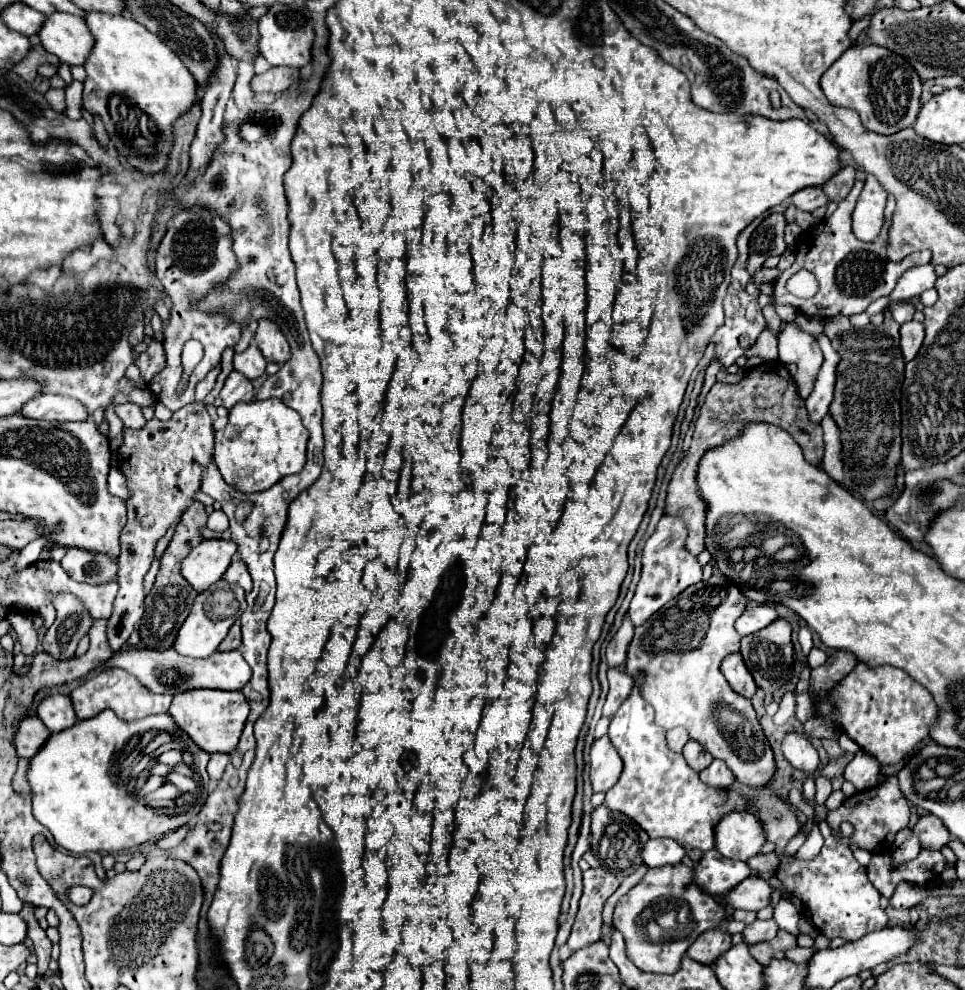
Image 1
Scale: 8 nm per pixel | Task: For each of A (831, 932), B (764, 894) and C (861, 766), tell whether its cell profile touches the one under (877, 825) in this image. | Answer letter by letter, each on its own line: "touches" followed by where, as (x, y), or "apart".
A: touches (831, 826)
B: apart
C: touches (868, 788)

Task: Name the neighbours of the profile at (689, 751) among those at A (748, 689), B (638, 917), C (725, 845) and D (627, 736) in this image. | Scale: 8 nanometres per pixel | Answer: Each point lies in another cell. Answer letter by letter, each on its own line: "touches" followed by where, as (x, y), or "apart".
A: apart
B: apart
C: apart
D: touches (688, 764)

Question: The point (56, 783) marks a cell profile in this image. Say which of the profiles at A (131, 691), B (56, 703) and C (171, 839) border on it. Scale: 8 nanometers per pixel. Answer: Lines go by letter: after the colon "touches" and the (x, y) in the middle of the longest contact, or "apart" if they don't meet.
A: touches (121, 718)
B: touches (64, 728)
C: touches (172, 832)

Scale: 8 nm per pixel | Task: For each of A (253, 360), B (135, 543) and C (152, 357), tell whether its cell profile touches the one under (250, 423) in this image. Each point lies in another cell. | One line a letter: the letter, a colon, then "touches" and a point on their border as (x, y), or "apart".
A: apart
B: touches (214, 445)
C: apart

